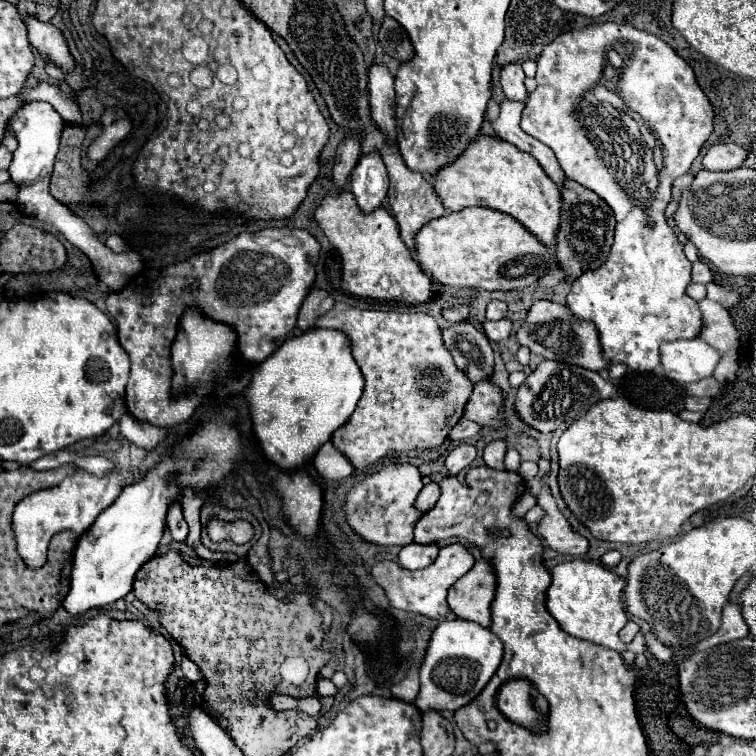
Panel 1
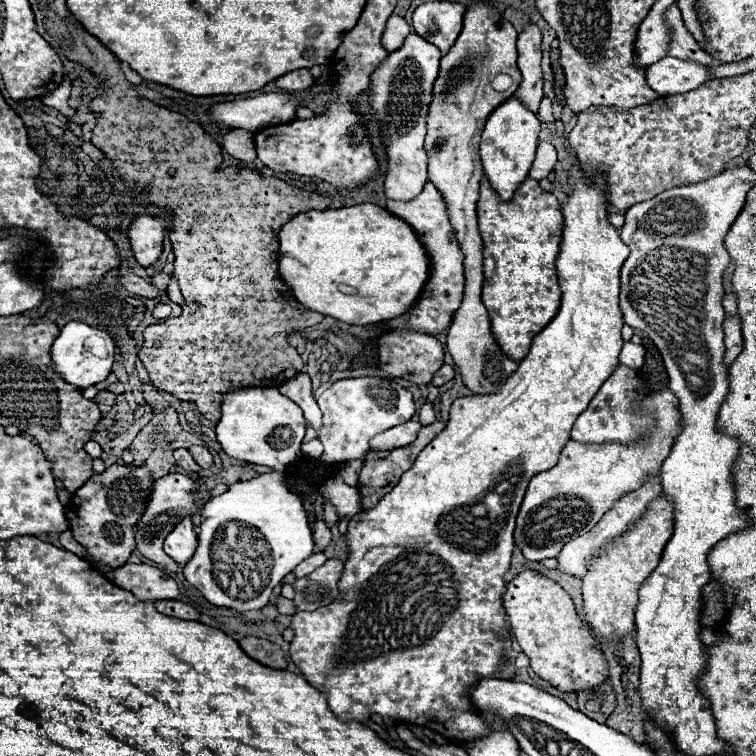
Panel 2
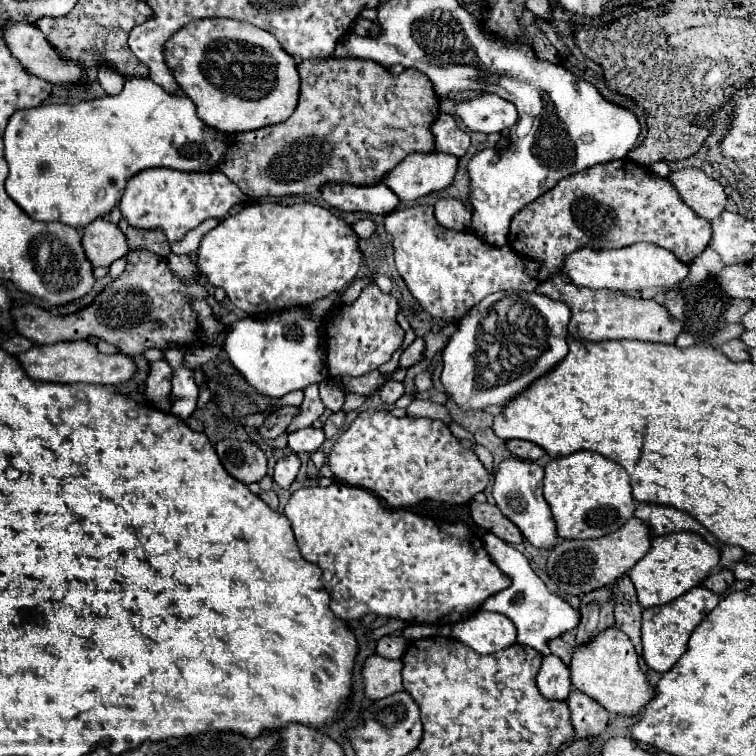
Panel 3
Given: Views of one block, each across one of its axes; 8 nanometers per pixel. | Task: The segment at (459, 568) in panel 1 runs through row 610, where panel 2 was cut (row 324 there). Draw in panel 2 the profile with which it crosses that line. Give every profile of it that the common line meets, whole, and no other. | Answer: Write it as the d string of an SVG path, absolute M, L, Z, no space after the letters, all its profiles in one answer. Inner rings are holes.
M426 182L424 190L408 202L386 198L386 210L392 212L394 216L406 220L418 232L418 238L424 244L424 248L428 250L428 256L432 262L432 272L430 272L428 284L424 286L414 308L408 312L410 314L408 324L402 328L414 330L414 332L424 332L424 334L438 334L450 326L452 314L458 310L458 306L462 302L462 288L464 288L464 266L462 266L464 254L462 254L458 238L450 226L446 202L444 202L440 190L436 190L432 182Z

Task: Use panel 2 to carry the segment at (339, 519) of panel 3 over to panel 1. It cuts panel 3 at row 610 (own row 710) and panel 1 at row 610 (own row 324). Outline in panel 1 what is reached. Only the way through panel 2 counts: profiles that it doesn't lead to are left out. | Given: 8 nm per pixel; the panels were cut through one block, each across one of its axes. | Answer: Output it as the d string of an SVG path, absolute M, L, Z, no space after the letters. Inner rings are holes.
M580 558L556 564L550 570L550 574L552 574L552 584L546 590L546 608L564 632L568 632L576 638L594 642L594 644L602 644L602 646L618 650L618 652L629 650L638 654L645 651L642 630L636 636L635 641L630 644L624 644L618 638L618 632L628 622L622 602L620 602L620 592L626 582L620 576L616 576L614 572L604 568L602 564L596 564L590 560L580 560Z

